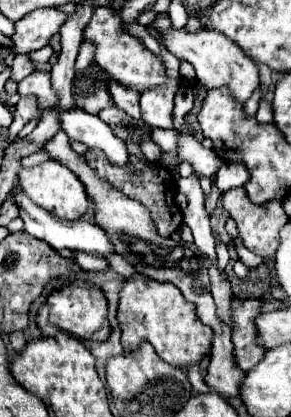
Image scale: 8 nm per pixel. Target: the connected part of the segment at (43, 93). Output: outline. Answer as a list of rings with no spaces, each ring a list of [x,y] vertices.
[[[32,71],[26,79],[22,79],[18,83],[18,93],[20,95],[38,95],[40,111],[44,107],[56,105],[56,97],[50,87],[50,73],[46,73],[46,71]]]

